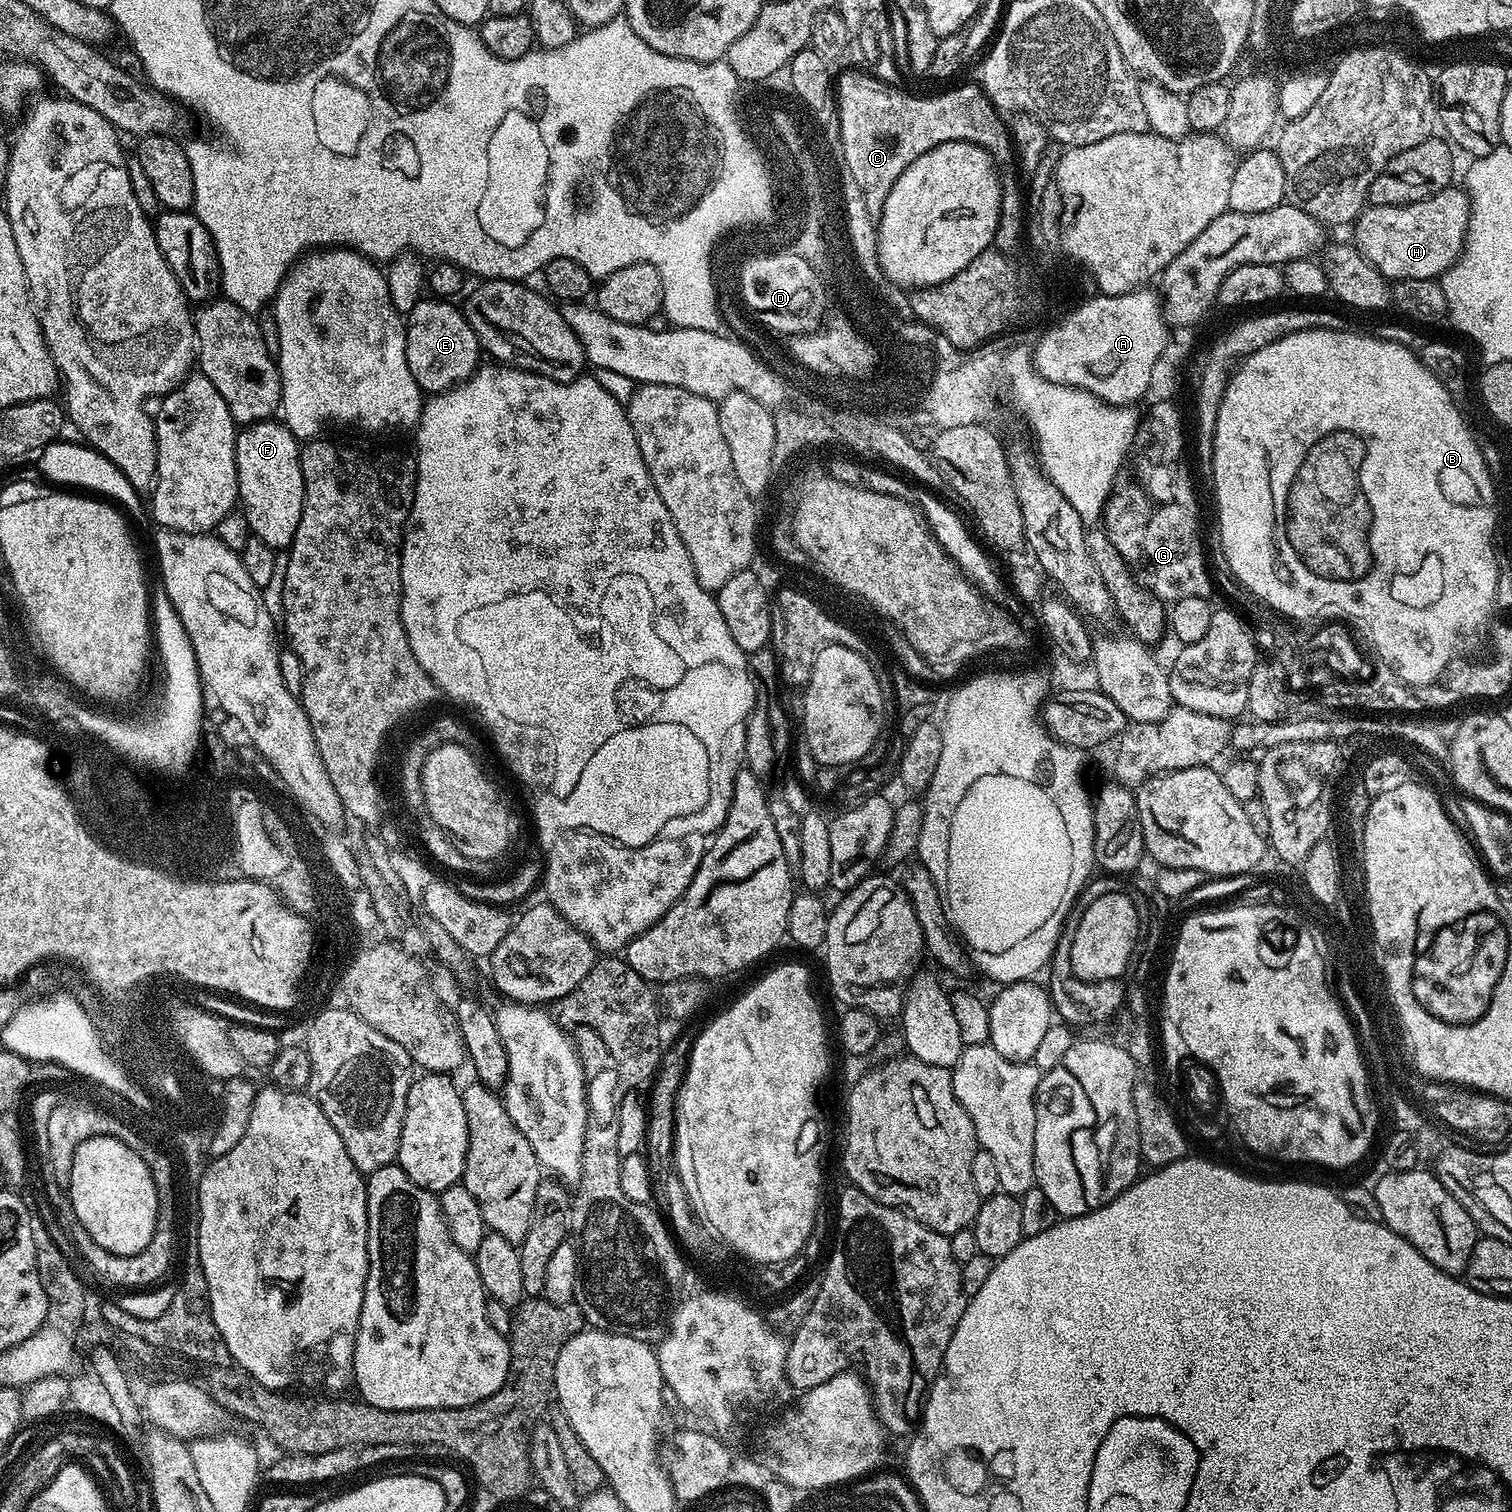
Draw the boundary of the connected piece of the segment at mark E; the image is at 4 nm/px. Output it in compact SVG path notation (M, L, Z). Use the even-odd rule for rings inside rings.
M422 298L412 312L407 313L406 362L421 393L449 392L469 380L481 363L482 349L478 338L463 311L454 305L439 298Z

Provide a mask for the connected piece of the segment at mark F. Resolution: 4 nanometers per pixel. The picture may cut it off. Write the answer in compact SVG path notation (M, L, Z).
M276 418L241 427L236 434L236 486L239 507L253 536L257 536L275 550L291 548L298 522L302 518L304 479L300 465L301 447L301 441L296 439L296 435Z

